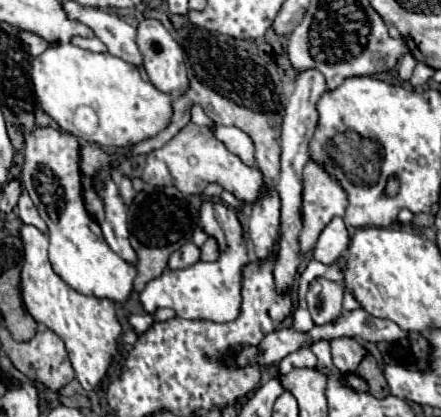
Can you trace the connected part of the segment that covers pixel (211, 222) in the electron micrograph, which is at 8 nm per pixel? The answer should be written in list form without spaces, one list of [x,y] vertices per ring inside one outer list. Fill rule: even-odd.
[[[211,201],[203,203],[199,223],[207,235],[225,235],[225,241],[221,245],[221,259],[215,263],[197,261],[195,265],[179,271],[165,269],[163,275],[147,283],[147,287],[141,293],[141,305],[147,313],[167,307],[173,309],[181,319],[213,321],[213,323],[225,323],[237,317],[241,303],[241,269],[245,261],[249,261],[241,223],[233,211],[229,211],[223,205],[215,205]]]

